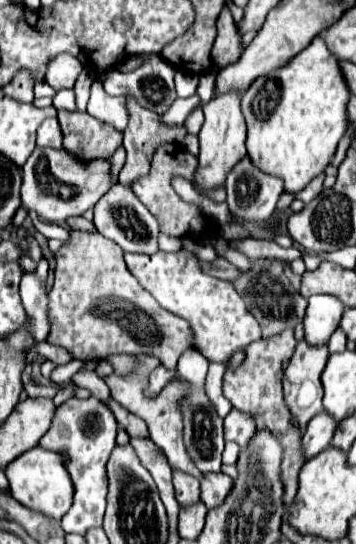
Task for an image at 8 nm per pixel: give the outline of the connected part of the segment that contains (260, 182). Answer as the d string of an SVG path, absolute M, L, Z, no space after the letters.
M244 157L226 179L230 215L242 223L266 221L274 213L282 191L282 179L258 171L248 157Z

